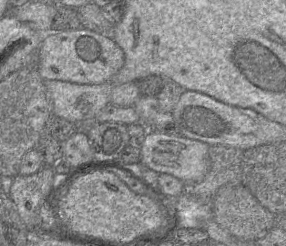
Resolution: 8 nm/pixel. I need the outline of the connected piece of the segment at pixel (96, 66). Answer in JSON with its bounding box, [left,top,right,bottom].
[35,28,124,85]

